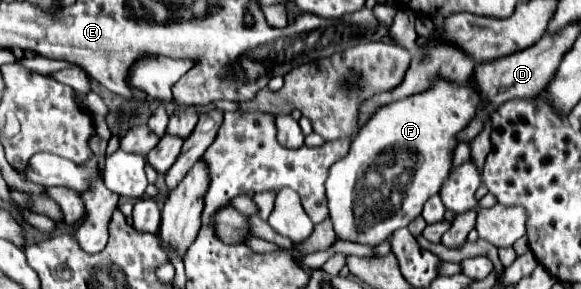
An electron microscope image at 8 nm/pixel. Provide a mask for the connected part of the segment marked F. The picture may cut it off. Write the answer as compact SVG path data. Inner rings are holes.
M436 79L432 89L380 107L360 127L348 155L328 169L324 187L336 239L378 247L396 229L418 217L424 203L446 181L456 133L470 123L478 101L474 89Z

